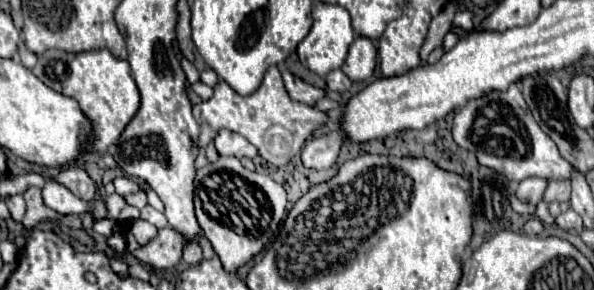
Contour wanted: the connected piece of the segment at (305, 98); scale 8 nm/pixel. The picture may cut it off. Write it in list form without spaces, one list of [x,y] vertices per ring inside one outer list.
[[[279,64],[279,70],[281,70],[283,82],[285,82],[285,90],[287,90],[287,94],[291,96],[291,100],[301,102],[301,104],[307,104],[307,106],[313,106],[319,98],[325,96],[325,90],[315,88],[315,86],[303,82],[301,78],[293,76],[283,64]]]

